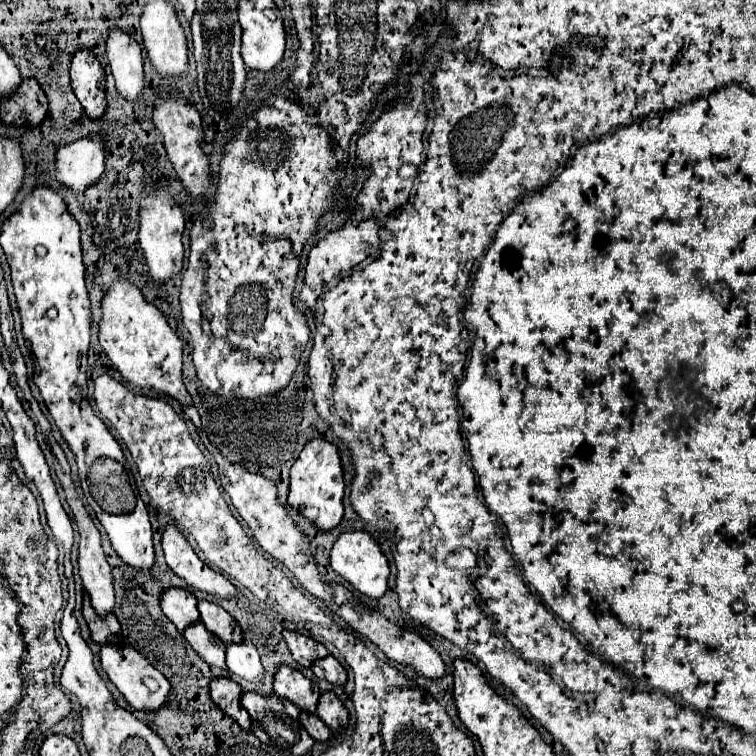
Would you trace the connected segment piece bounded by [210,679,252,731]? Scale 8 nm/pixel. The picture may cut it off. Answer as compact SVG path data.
M214 679L212 687L210 687L210 695L212 701L228 715L232 717L244 731L250 731L252 723L248 717L248 711L242 707L240 697L242 697L242 689L238 683L234 683L232 679Z

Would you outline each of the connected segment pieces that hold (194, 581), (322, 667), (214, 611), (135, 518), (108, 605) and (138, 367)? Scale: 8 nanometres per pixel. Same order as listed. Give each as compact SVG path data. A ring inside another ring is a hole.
M166 527L162 535L162 549L168 567L184 579L192 589L198 589L202 593L220 597L220 599L232 599L238 595L238 589L220 573L204 565L198 555L192 551L184 535L176 527Z
M332 655L316 661L312 665L312 671L314 671L314 675L318 679L324 679L324 681L328 681L332 685L346 685L346 671Z
M200 601L198 603L198 611L200 611L204 627L212 635L216 635L220 641L224 641L226 645L242 641L242 629L240 629L240 625L220 605L214 605L210 601Z
M142 499L136 503L134 511L128 515L96 515L102 527L108 533L112 549L120 555L120 559L136 569L152 569L154 567L154 545L152 545L152 529L148 519L148 509Z
M54 437L48 441L48 445L50 445L50 449L52 449L52 455L56 457L56 461L54 461L56 477L58 477L58 481L62 483L62 489L64 489L64 493L66 493L66 501L68 501L68 505L70 505L70 509L72 509L74 521L76 521L78 531L80 531L80 555L78 555L78 563L80 563L80 577L82 577L82 581L84 581L84 589L86 589L86 593L90 595L90 601L92 601L92 607L96 609L96 613L98 613L100 617L106 617L106 615L110 615L112 609L114 609L114 587L112 587L110 565L108 565L106 555L104 555L102 545L100 545L100 531L96 529L92 517L90 517L88 511L84 509L84 505L82 505L82 501L80 501L80 497L78 497L78 493L76 493L76 489L74 489L74 483L72 483L72 477L70 477L70 465L68 465L68 461L66 461L66 457L64 457L60 445L56 443Z
M116 281L104 301L102 301L102 321L100 321L100 345L110 361L116 365L124 381L140 389L156 389L176 399L187 418L196 425L201 420L192 399L182 383L182 341L166 323L164 315L150 303L144 301L140 289L128 281ZM142 347L152 347L144 349Z

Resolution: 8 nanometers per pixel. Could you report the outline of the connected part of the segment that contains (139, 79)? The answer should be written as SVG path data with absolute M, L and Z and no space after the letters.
M110 29L106 49L118 93L128 101L140 99L144 89L144 61L140 45L122 29Z

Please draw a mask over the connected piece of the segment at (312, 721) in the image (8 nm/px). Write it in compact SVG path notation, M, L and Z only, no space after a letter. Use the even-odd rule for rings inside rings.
M302 711L302 713L300 713L300 723L302 723L304 729L310 733L310 737L312 737L314 741L318 741L318 743L326 743L326 741L330 741L330 739L334 737L332 731L318 719L318 715L312 715L312 713Z

